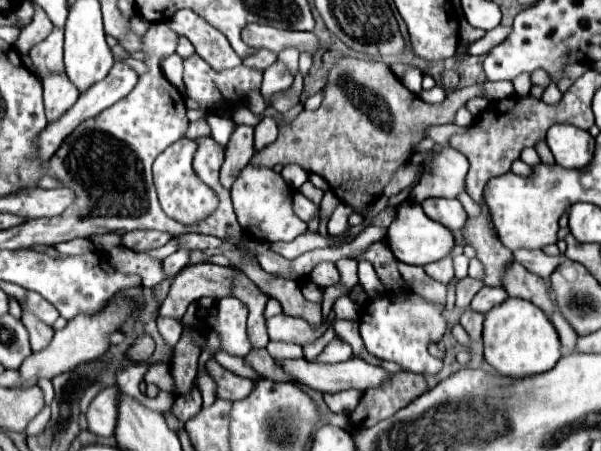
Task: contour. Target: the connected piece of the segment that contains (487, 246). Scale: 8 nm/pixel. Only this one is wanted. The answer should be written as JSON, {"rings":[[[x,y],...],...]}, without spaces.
{"rings":[[[487,209],[475,219],[467,219],[463,235],[469,245],[475,247],[477,259],[485,265],[485,285],[489,287],[503,287],[501,275],[505,267],[513,261],[513,253],[497,239],[491,231],[491,221]]]}

